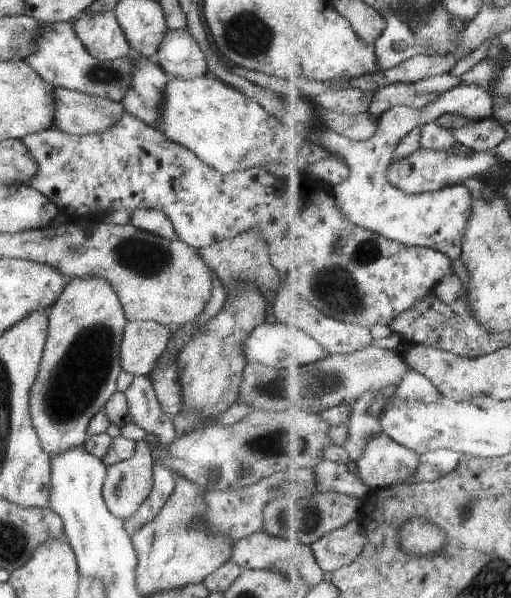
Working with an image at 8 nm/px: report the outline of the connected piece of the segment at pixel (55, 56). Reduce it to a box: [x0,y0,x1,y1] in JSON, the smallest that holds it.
[23,21,132,102]

